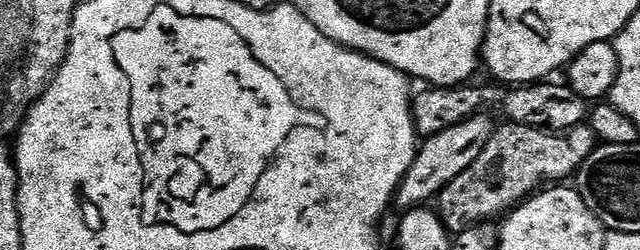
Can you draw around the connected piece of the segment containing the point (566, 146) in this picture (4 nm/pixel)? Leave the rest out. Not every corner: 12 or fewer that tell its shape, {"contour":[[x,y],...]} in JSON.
{"contour":[[506,122],[436,197],[447,232],[509,213],[569,181],[596,147]]}

